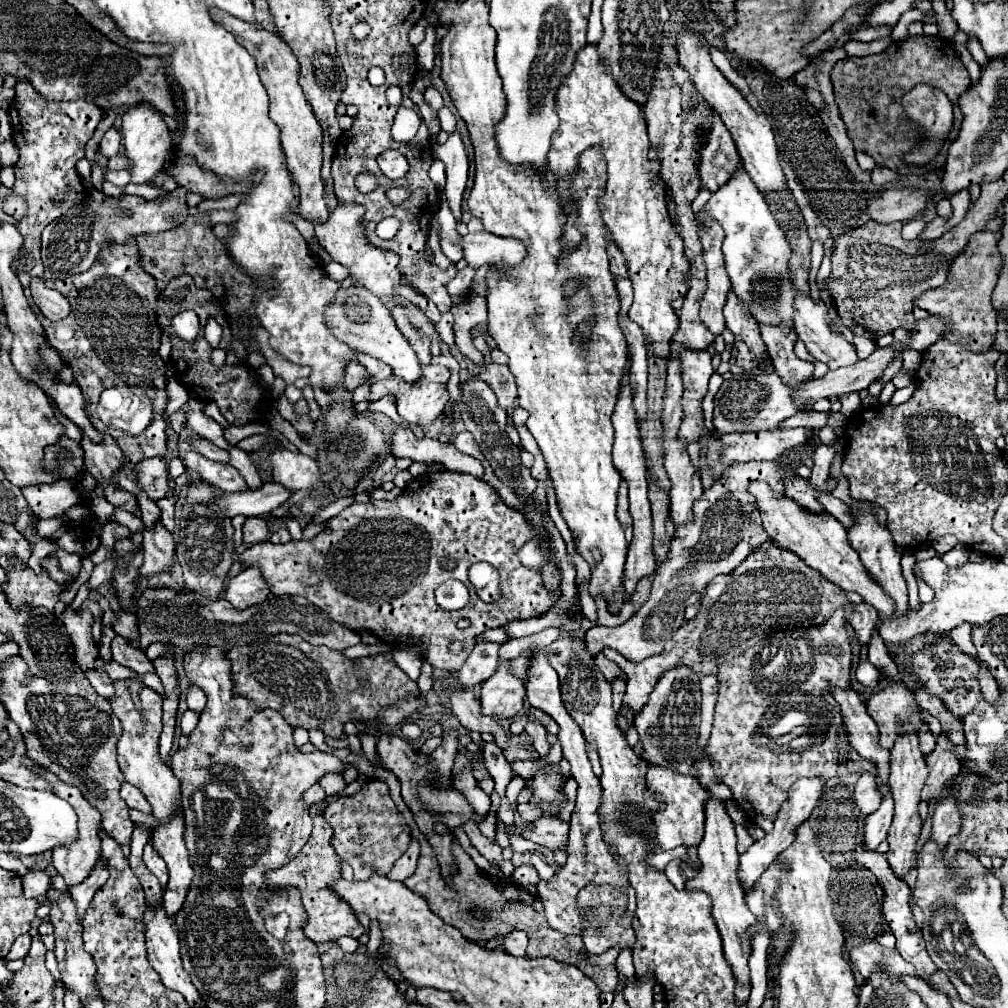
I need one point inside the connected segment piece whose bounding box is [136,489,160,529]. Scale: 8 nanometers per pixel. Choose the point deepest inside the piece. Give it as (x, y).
(150, 513)

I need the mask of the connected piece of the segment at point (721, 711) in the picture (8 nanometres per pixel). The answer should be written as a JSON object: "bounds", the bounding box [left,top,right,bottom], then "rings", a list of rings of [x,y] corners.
{"bounds":[706,609,852,833],"rings":[[[838,609],[822,627],[778,631],[718,667],[718,701],[714,709],[712,735],[706,745],[708,757],[718,765],[716,773],[720,773],[720,783],[730,787],[732,799],[754,825],[764,829],[764,833],[770,833],[776,813],[796,779],[832,779],[838,771],[838,733],[842,729],[842,713],[828,687],[850,685],[852,647],[844,625],[844,611]]]}

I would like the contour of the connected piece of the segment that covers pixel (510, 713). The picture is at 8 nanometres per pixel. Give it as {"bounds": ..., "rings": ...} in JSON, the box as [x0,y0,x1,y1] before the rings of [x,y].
{"bounds":[482,661,526,721],"rings":[[[504,661],[502,667],[482,683],[482,711],[498,721],[514,719],[524,709],[526,687],[508,671],[508,663],[510,661]]]}

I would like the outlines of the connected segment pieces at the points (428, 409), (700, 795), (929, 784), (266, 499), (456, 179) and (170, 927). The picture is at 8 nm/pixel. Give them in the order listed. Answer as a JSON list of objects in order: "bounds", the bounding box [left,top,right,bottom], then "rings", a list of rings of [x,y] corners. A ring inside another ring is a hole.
[{"bounds":[376,365,450,425],"rings":[[[422,365],[422,377],[416,381],[416,385],[408,385],[408,381],[400,381],[398,377],[386,377],[380,383],[376,383],[376,391],[384,391],[380,397],[386,393],[394,393],[398,399],[398,413],[400,417],[410,423],[410,425],[430,425],[442,411],[446,401],[450,399],[446,383],[450,379],[450,371],[442,365]]]},{"bounds":[646,767,708,851],"rings":[[[648,767],[646,783],[650,785],[648,791],[654,795],[658,803],[664,803],[664,811],[654,815],[656,825],[656,841],[658,845],[668,851],[674,847],[696,847],[704,837],[704,801],[708,801],[708,791],[698,783],[698,779],[690,775],[678,775],[670,769],[662,767]]]},{"bounds":[922,729,962,801],"rings":[[[942,729],[940,737],[936,741],[936,749],[926,757],[930,775],[924,783],[922,799],[928,799],[928,801],[940,801],[946,781],[956,777],[962,769],[962,761],[958,757],[958,753],[954,751],[954,743],[944,737],[946,733],[948,733],[948,729]]]},{"bounds":[216,483,292,517],"rings":[[[264,483],[260,489],[242,491],[242,493],[225,493],[216,499],[220,509],[230,517],[234,515],[268,515],[282,503],[290,499],[292,491],[280,487],[280,483]]]},{"bounds":[434,131,468,221],"rings":[[[458,131],[452,133],[444,145],[434,145],[434,151],[438,159],[446,165],[444,193],[448,197],[448,203],[456,221],[460,221],[460,205],[462,205],[462,195],[468,179],[468,159],[466,159],[466,149],[462,145],[460,133]]]},{"bounds":[144,905,204,1007],"rings":[[[158,905],[158,907],[148,907],[146,913],[144,913],[144,923],[146,923],[146,947],[148,947],[148,961],[150,965],[156,969],[156,973],[160,975],[162,983],[168,987],[168,989],[174,989],[174,991],[180,991],[188,1005],[202,1005],[204,1007],[204,1001],[198,993],[198,989],[192,985],[188,973],[184,971],[182,967],[182,957],[180,957],[180,939],[178,939],[178,933],[176,933],[176,923],[172,917],[166,917],[164,913],[164,907]]]}]

